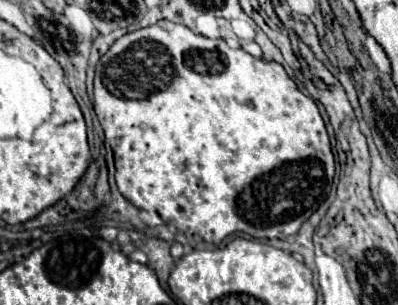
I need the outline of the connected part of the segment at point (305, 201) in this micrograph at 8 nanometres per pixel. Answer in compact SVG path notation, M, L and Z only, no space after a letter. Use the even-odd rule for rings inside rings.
M158 21L146 29L138 29L120 37L108 51L102 55L96 65L96 77L93 83L93 106L98 121L104 130L106 165L115 164L115 181L121 194L138 209L154 211L162 221L176 225L178 231L190 235L200 235L206 243L218 245L230 233L242 231L256 239L286 239L296 235L300 225L318 209L318 205L328 197L334 177L334 155L330 149L330 139L326 125L320 117L316 103L298 91L296 83L286 75L284 67L278 63L268 63L248 55L244 49L228 47L224 39L208 39L192 33L188 27L172 21Z

